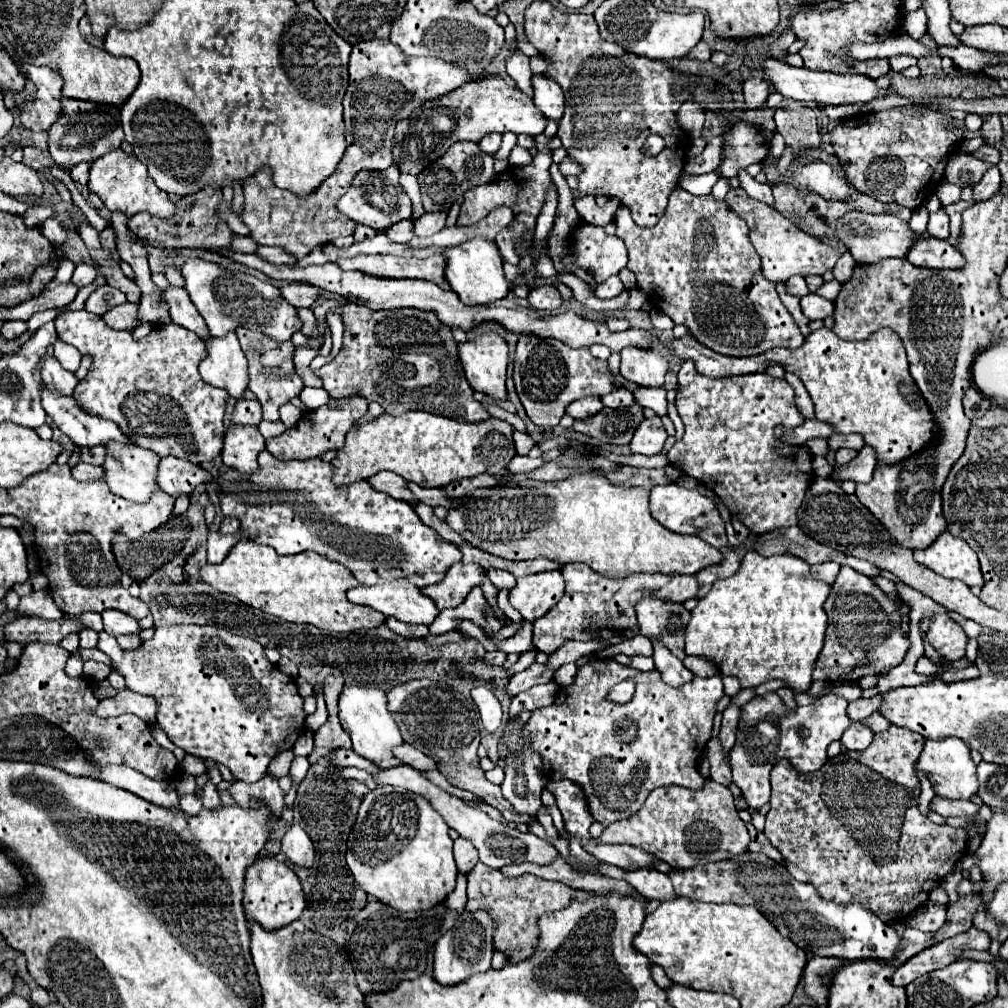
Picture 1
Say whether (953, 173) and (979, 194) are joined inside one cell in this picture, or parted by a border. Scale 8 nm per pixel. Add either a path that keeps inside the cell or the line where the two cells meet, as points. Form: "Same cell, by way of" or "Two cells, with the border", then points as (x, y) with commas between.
Two cells, with the border (973, 188), (977, 183), (979, 183), (979, 181), (981, 181), (983, 175), (985, 175), (985, 173), (988, 171), (988, 168), (991, 168), (991, 164)

